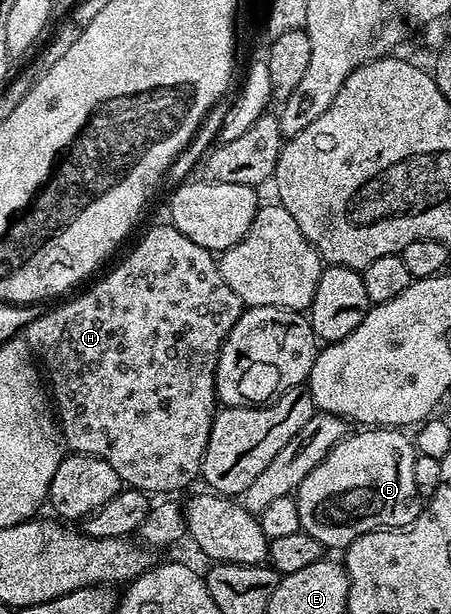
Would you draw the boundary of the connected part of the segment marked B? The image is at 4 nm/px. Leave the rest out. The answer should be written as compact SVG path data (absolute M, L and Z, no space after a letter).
M362 428L359 431L359 434L351 433L343 438L340 444L336 444L336 448L332 448L332 452L328 452L328 456L324 456L324 460L320 464L316 464L316 468L312 468L312 472L308 472L308 476L304 476L304 480L299 484L296 491L301 530L308 536L316 536L316 540L320 540L320 544L324 548L330 548L330 546L345 548L349 546L352 540L356 540L362 534L367 534L373 530L410 526L418 518L420 495L416 488L416 480L412 480L412 464L416 457L415 443L410 438L406 439L402 435L405 433L398 428Z

